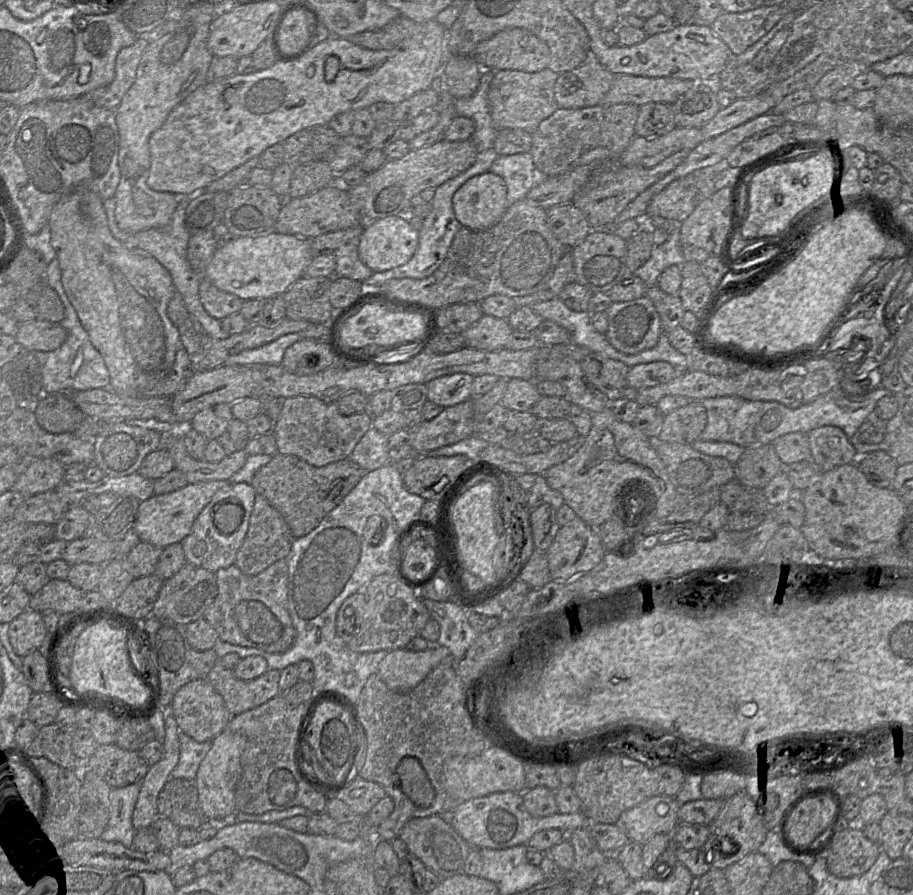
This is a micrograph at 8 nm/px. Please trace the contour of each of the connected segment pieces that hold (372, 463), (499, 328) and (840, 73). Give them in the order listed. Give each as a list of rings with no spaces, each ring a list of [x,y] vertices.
[[[372,426],[357,443],[350,458],[364,471],[371,471],[389,462],[389,451],[389,436]]]
[[[483,314],[476,323],[464,330],[461,335],[466,346],[493,351],[506,348],[512,332],[513,329],[507,319]]]
[[[851,61],[835,67],[811,89],[813,100],[819,102],[832,99],[838,90],[850,86],[857,76],[869,69],[871,65],[861,61]]]

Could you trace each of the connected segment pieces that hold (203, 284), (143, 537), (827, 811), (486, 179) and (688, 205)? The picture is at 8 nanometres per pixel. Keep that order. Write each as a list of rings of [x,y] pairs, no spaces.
[[[204,277],[200,279],[199,297],[207,313],[218,320],[238,313],[244,303],[238,296],[219,290]]]
[[[206,481],[187,484],[167,494],[154,495],[142,501],[134,531],[141,542],[147,542],[160,549],[180,544],[191,532],[193,524],[215,493],[230,484],[229,481]]]
[[[826,795],[804,800],[787,823],[789,838],[795,844],[814,844],[836,817],[834,802]]]
[[[490,171],[466,181],[453,195],[455,217],[463,227],[487,230],[497,224],[507,210],[504,179]]]
[[[688,174],[672,182],[651,200],[646,218],[661,216],[680,224],[697,205],[698,189],[694,186],[694,174]]]

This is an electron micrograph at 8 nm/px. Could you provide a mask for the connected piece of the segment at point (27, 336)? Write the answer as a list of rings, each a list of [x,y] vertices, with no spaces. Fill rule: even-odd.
[[[34,319],[18,324],[16,341],[29,352],[49,352],[58,349],[66,340],[67,332],[59,323]]]

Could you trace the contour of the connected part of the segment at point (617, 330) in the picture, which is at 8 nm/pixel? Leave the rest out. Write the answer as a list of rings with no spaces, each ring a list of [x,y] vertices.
[[[646,295],[626,302],[612,302],[606,314],[608,329],[605,336],[616,350],[624,354],[637,354],[654,347],[663,331],[660,316]]]

